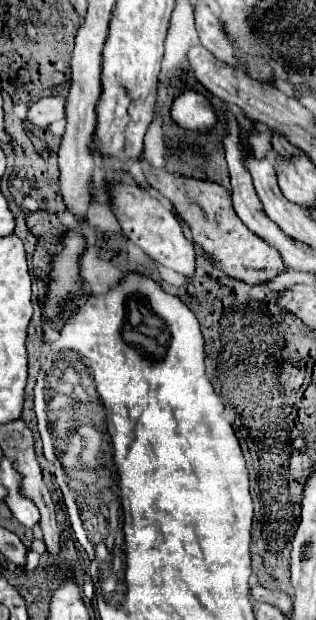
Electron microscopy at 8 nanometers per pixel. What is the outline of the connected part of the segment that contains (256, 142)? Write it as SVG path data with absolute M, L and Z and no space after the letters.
M259 128L259 130L255 130L253 136L247 138L247 142L249 142L249 146L253 148L255 156L257 156L257 158L263 158L263 156L267 156L267 152L271 150L271 144L269 144L269 142L271 142L271 132L265 130L265 128Z

